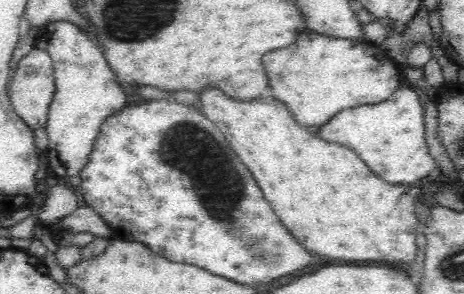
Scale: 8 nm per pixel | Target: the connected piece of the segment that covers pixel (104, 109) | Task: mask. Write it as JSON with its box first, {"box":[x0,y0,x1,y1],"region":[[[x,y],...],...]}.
{"box":[34,19,128,178],"region":[[[64,19],[39,28],[35,35],[34,47],[45,50],[52,57],[57,89],[45,127],[50,142],[47,149],[48,171],[66,178],[79,175],[83,165],[89,161],[89,153],[105,117],[124,109],[128,103],[123,86],[111,70],[105,54],[87,35],[77,25]]]}

